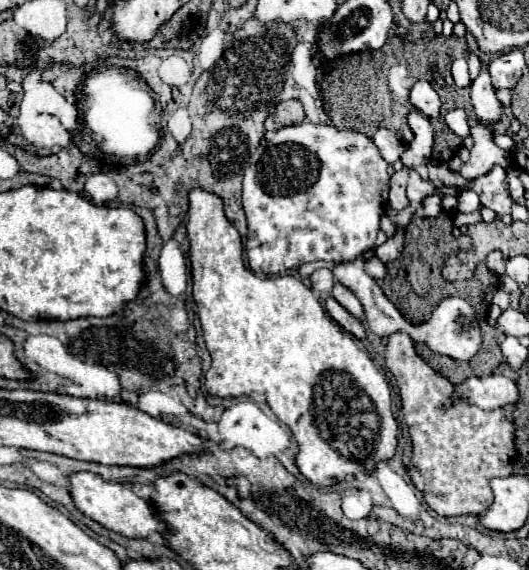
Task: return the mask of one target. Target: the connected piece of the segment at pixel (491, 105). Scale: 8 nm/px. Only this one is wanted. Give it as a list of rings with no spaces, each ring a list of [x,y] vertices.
[[[483,65],[481,75],[471,83],[471,103],[477,121],[483,125],[493,125],[501,121],[501,103],[491,87],[491,77],[487,75],[487,65]]]

